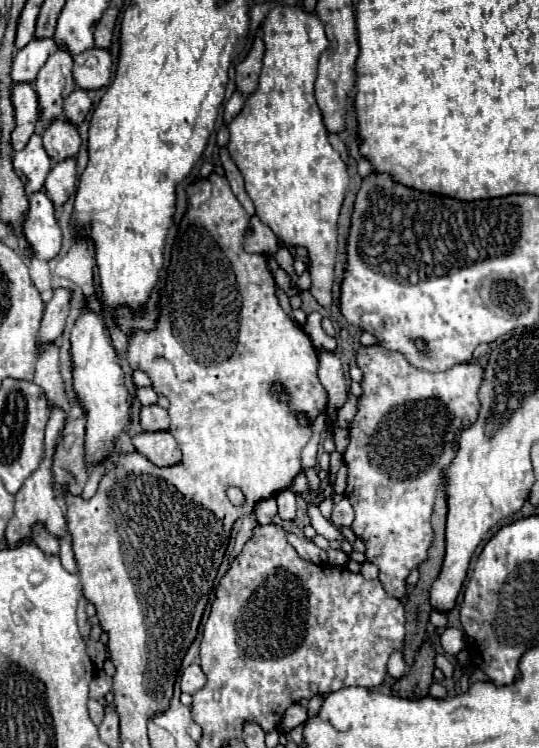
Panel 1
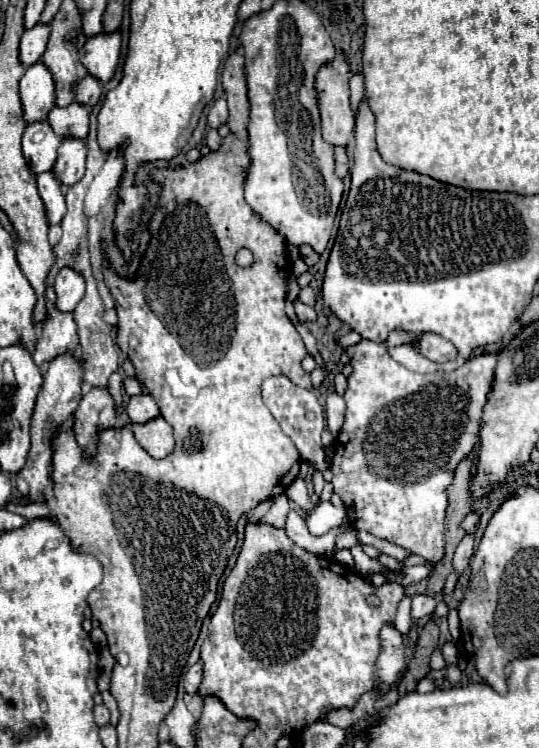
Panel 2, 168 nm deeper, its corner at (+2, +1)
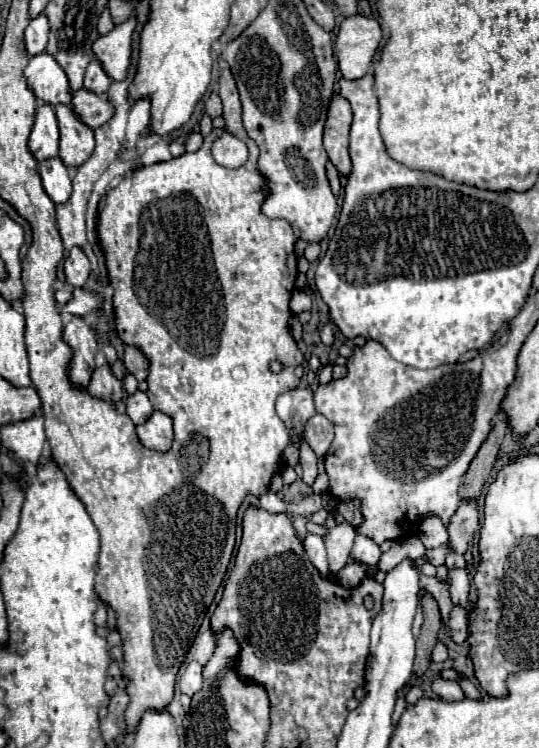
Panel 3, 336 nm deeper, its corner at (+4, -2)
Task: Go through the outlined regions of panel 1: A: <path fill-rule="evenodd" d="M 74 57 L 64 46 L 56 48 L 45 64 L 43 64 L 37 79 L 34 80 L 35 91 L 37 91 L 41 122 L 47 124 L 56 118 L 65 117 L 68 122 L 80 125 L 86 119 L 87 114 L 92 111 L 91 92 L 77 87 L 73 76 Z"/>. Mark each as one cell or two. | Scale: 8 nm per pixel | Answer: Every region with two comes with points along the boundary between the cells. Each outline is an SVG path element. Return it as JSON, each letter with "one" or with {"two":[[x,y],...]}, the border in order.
{"A":{"two":[[77,87],[63,100],[64,116]]}}

